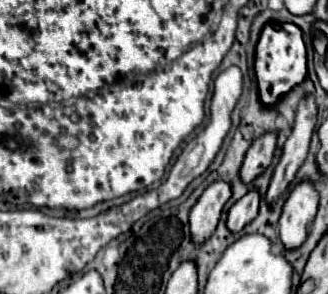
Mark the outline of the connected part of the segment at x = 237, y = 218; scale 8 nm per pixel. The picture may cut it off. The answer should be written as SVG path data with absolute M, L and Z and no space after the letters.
M251 190L249 194L245 194L239 202L235 202L229 210L229 218L227 218L227 228L237 234L239 230L243 230L245 224L249 224L259 210L259 194L257 190Z

